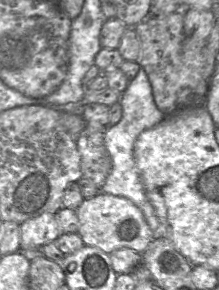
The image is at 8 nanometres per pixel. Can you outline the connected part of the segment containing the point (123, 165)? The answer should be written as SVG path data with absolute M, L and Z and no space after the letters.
M140 67L137 75L131 80L120 98L122 117L114 126L106 126L105 146L112 158L112 171L101 187L101 192L120 196L132 201L143 213L153 237L164 237L164 228L159 222L155 210L146 196L146 192L138 172L134 158L134 144L138 136L158 125L166 115L156 106L151 84L144 69Z

